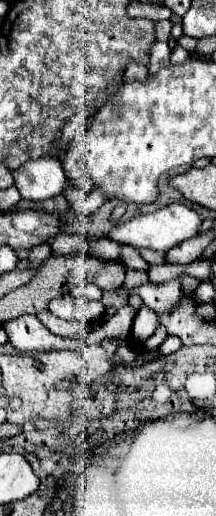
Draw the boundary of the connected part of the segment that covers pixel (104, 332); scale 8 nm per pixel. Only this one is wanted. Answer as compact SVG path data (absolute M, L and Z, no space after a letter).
M129 304L119 308L113 318L109 318L101 328L97 328L95 332L91 332L85 338L87 344L99 344L105 338L121 338L121 340L125 340L131 334L135 314L137 314L137 310L133 306L129 306Z

